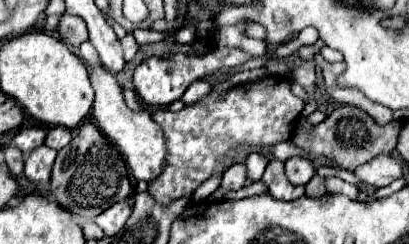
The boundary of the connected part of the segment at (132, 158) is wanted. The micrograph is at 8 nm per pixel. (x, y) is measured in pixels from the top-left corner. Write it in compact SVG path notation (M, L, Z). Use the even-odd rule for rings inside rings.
M89 40L79 46L79 56L83 58L83 62L89 68L91 84L93 84L93 90L95 90L95 102L93 102L93 108L91 108L91 114L95 118L95 126L119 148L119 152L121 152L130 172L137 180L149 182L149 180L157 178L161 174L163 160L167 158L163 130L157 126L156 122L153 122L153 118L147 110L133 112L131 108L127 108L127 104L123 100L121 86L117 84L115 76L101 66L99 54L91 46Z

